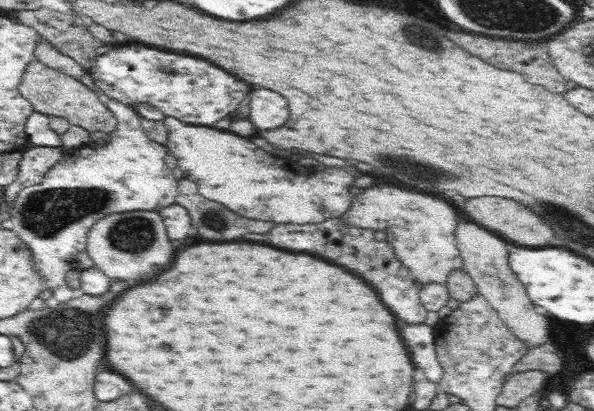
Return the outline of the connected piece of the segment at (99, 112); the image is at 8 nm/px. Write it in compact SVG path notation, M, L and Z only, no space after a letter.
M31 60L25 68L25 74L21 76L21 82L17 86L18 94L23 95L33 110L49 116L66 118L70 124L80 125L89 133L104 132L111 133L117 128L117 119L109 110L109 107L99 95L85 86L83 79L75 79L61 71L50 68L41 61Z

